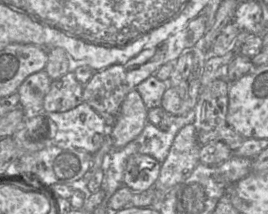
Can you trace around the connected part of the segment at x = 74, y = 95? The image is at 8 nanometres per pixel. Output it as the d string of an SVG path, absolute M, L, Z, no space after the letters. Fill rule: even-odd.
M70 70L61 78L52 80L43 109L47 112L66 112L77 107L83 102L83 88L84 85Z

